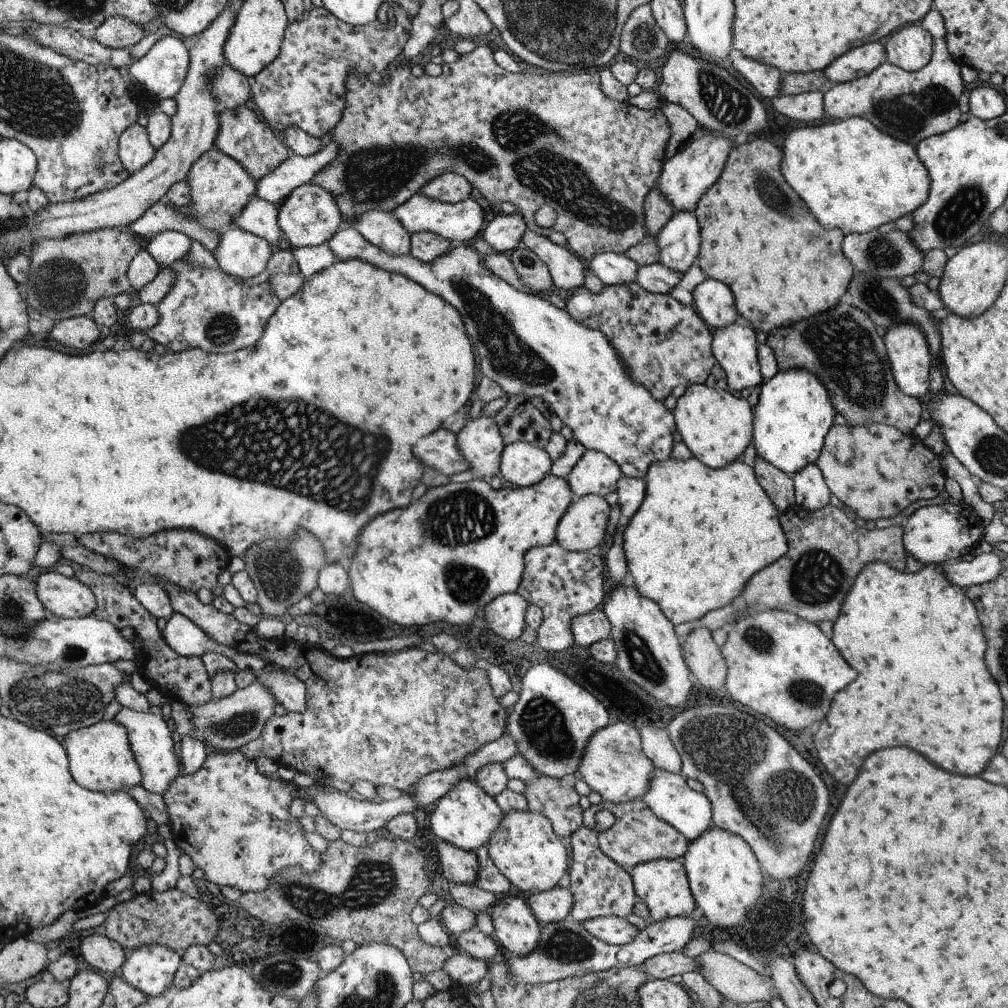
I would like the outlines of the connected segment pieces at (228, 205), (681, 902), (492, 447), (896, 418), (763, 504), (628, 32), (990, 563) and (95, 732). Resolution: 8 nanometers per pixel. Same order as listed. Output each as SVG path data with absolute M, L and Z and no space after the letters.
M217 147L201 156L199 161L194 165L187 177L190 188L190 200L192 204L183 209L183 215L196 220L210 232L224 233L228 228L233 226L234 218L244 212L248 202L258 197L256 194L256 184L258 182L252 178L252 174L238 160L234 160L226 153L222 153Z
M658 859L639 864L630 872L635 893L648 907L651 920L661 921L672 917L685 917L697 914L697 904L691 893L683 859Z
M495 417L472 418L459 433L460 454L470 462L474 479L491 480L500 475L502 454L506 446Z
M838 304L822 314L816 314L802 322L794 322L788 328L776 328L772 334L768 334L767 343L776 357L778 372L786 372L786 369L794 370L794 368L796 370L803 368L812 372L820 380L820 384L828 390L835 412L842 414L848 425L887 424L910 435L921 421L920 414L925 406L921 400L904 394L898 388L885 342L878 335L874 322L868 320L868 316L860 308L854 308L850 304Z
M674 457L655 462L652 464L648 474L645 476L646 496L636 514L628 521L626 530L623 534L625 548L625 557L627 558L627 567L630 572L630 581L637 588L637 591L645 597L650 597L660 605L663 612L672 621L672 624L682 624L682 622L692 622L702 618L708 612L722 608L727 604L740 600L740 594L747 583L764 567L770 566L779 558L782 558L788 552L788 541L784 534L782 525L779 521L779 513L777 506L768 498L764 489L756 480L755 470L738 459L730 462L724 468L713 469L702 464L696 457L688 458L688 460L676 460Z
M650 3L632 12L623 31L622 58L632 60L641 67L651 60L666 56L668 37L659 24L656 24L654 10Z
M999 552L975 554L970 562L956 560L941 568L952 584L967 589L996 580L1002 570L1001 558L1002 554Z
M114 720L100 721L93 726L70 732L61 741L68 752L72 776L83 788L101 792L141 785L143 774L131 750L130 734L122 724Z

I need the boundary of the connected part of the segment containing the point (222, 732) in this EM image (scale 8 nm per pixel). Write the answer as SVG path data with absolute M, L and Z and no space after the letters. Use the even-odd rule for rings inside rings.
M257 679L248 684L248 687L237 688L237 690L226 698L213 699L211 703L204 706L187 706L194 734L200 738L207 748L215 751L241 750L244 744L262 736L266 722L274 716L275 706L278 700L274 694Z

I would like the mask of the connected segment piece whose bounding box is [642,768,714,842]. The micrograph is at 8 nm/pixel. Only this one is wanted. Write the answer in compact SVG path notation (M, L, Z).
M655 768L651 776L651 783L643 794L642 800L651 808L657 817L675 826L689 842L700 836L707 828L713 827L712 807L704 793L690 789L686 778L680 773L673 773L666 769Z

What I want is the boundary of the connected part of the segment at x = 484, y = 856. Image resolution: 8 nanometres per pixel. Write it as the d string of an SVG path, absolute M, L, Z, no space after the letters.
M487 846L481 847L475 853L480 866L475 886L498 896L498 898L508 896L511 884L492 863Z

